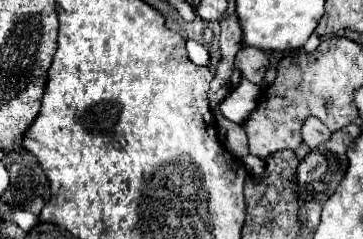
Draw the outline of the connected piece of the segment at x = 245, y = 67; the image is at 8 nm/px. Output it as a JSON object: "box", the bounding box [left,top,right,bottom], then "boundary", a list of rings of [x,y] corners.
{"box":[236,45,270,85],"boundary":[[[244,45],[236,55],[236,67],[240,69],[242,77],[256,85],[260,85],[264,81],[268,65],[270,65],[270,61],[268,61],[266,51],[262,51],[258,47]]]}

